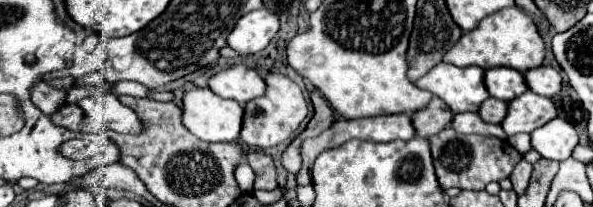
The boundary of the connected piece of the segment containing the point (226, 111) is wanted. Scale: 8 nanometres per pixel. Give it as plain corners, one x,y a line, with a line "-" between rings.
209,87
183,95
183,125
201,141
237,141
243,107
237,101
217,97

